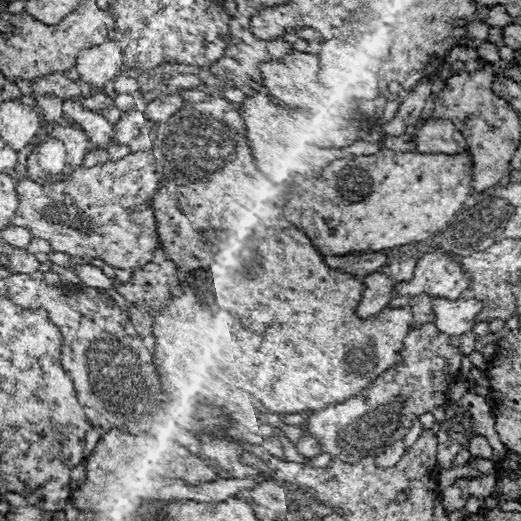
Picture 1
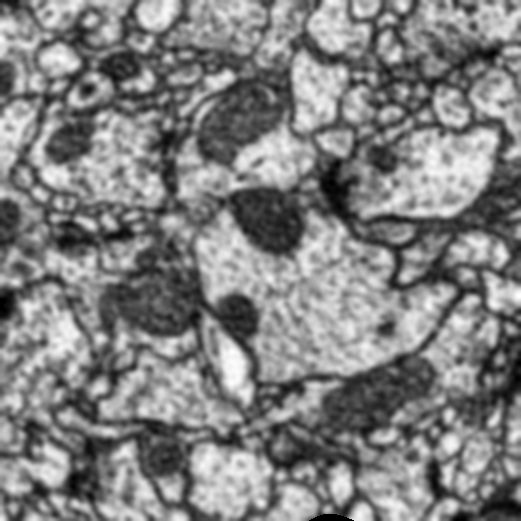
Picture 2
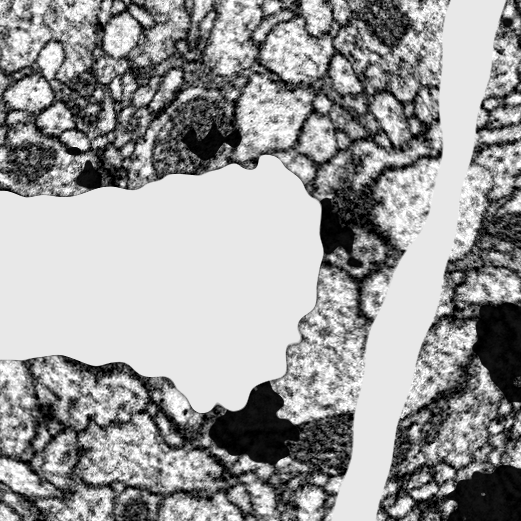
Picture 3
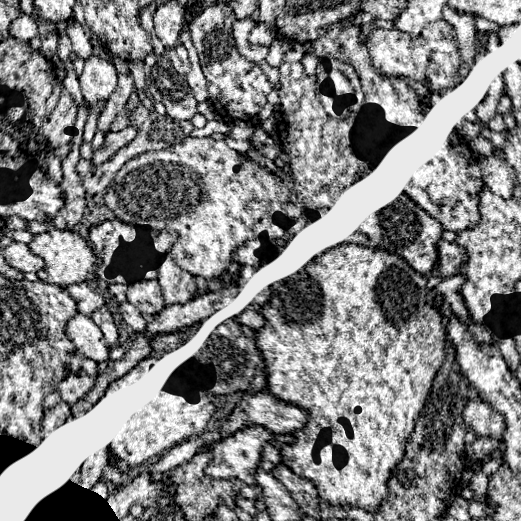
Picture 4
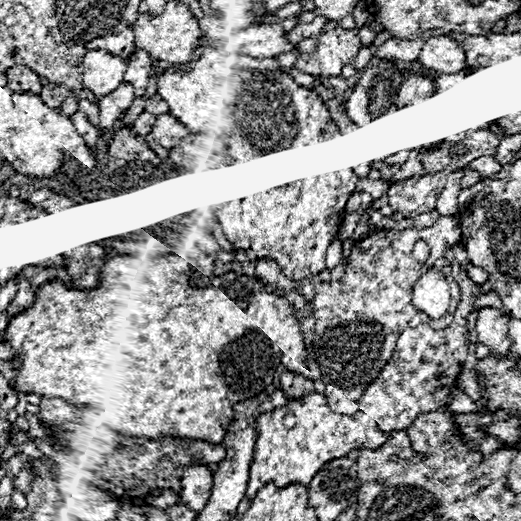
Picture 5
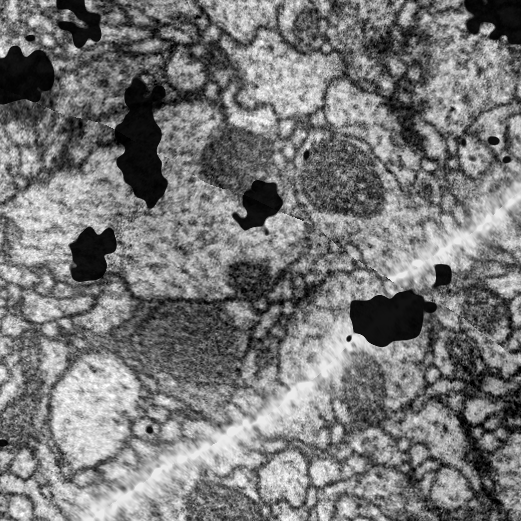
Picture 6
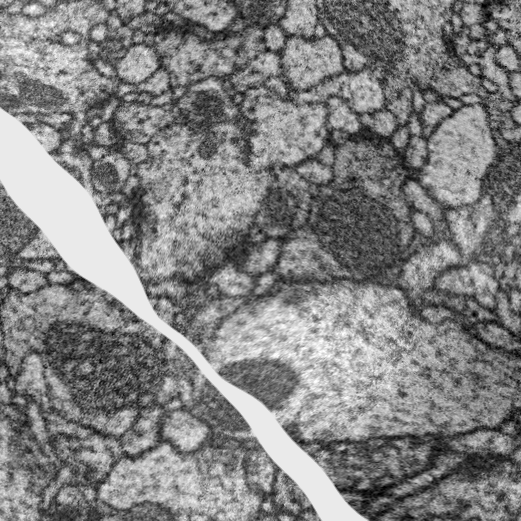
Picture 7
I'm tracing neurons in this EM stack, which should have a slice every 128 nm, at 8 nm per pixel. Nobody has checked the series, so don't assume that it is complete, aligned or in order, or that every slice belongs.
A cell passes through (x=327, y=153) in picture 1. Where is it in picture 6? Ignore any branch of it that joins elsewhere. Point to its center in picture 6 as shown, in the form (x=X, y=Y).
(x=258, y=371)

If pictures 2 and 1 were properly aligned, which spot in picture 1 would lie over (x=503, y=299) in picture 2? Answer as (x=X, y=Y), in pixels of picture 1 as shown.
(x=465, y=319)

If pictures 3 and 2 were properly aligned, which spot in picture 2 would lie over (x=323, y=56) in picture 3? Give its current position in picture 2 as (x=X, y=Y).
(x=364, y=36)

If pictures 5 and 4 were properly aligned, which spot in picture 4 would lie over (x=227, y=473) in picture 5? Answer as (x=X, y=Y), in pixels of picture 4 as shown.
(x=476, y=360)

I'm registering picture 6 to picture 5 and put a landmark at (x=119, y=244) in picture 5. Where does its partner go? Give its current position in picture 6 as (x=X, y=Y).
(x=161, y=311)

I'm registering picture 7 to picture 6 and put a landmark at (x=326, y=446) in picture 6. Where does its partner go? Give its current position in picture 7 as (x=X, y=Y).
(x=251, y=92)

